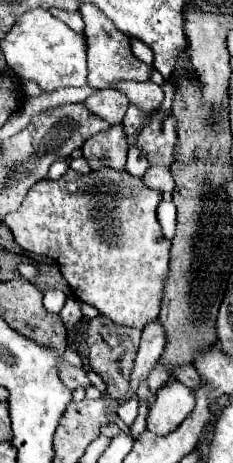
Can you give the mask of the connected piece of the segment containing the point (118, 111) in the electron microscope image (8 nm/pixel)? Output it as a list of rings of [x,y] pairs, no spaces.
[[[96,90],[92,96],[88,96],[84,100],[84,104],[98,118],[102,118],[102,120],[106,120],[110,124],[120,124],[130,102],[118,90]]]

